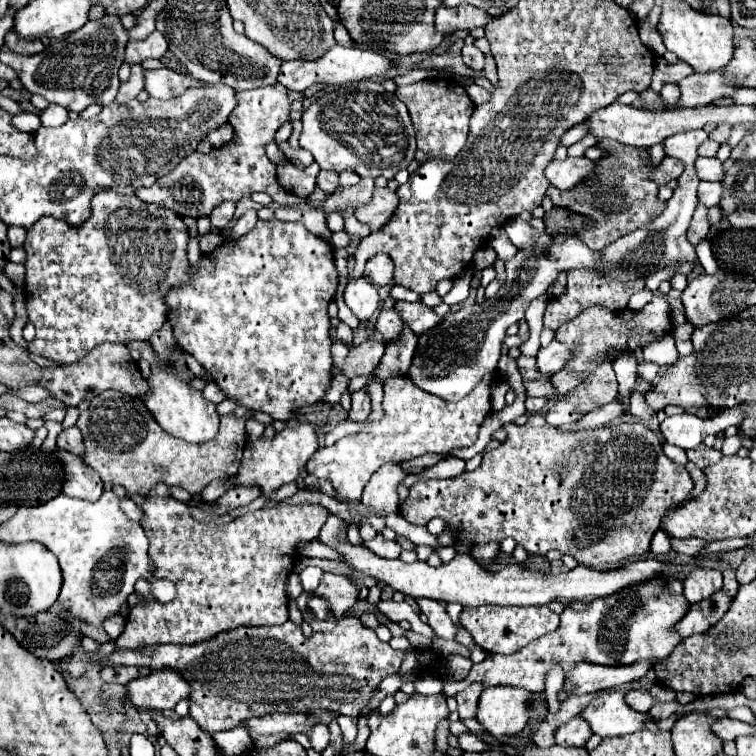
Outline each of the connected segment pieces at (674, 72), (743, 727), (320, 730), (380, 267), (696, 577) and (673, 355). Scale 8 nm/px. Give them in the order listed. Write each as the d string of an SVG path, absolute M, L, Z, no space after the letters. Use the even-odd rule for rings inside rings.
M659 57L653 71L651 89L653 91L661 91L661 87L669 81L669 83L679 83L683 77L693 75L695 69L689 69L689 65L685 65L683 61L677 61L675 64L668 64L663 57Z
M729 717L717 719L717 721L711 725L711 729L713 729L713 733L715 733L719 739L723 739L723 741L731 741L731 739L735 739L735 737L739 737L739 735L747 735L747 733L753 731L749 723L735 721L735 719L729 719Z
M317 723L313 725L313 729L309 729L309 733L305 733L313 745L313 749L317 753L321 753L327 745L329 745L329 739L331 739L331 733L329 733L329 727L323 725L323 723Z
M385 253L373 255L365 265L365 277L373 285L387 285L393 279L393 261Z
M697 565L683 581L683 593L689 599L689 603L697 603L701 599L711 597L715 591L719 591L723 585L723 575L717 569Z
M669 333L643 347L643 359L647 359L649 363L657 363L659 367L675 363L677 357L679 353L675 349L675 339Z

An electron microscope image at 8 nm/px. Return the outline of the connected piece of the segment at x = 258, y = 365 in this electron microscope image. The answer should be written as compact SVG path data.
M279 219L271 221L257 221L257 225L243 237L223 241L213 253L203 253L201 261L197 267L189 267L189 277L181 285L169 289L165 295L165 303L169 307L169 321L173 327L173 335L177 345L183 349L183 353L195 357L215 379L215 383L227 393L227 397L235 399L239 405L247 405L253 411L263 411L269 413L273 419L287 421L291 419L293 411L305 405L313 405L315 401L323 399L325 387L331 383L331 323L327 315L327 305L333 301L335 291L339 285L339 275L335 269L335 259L333 259L333 247L327 241L321 241L321 237L309 233L305 225L301 223L287 223Z

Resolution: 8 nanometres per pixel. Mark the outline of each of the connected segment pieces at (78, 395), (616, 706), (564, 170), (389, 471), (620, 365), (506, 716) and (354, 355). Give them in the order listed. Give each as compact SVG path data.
M101 343L93 351L89 351L81 361L75 361L71 365L41 367L41 381L37 381L37 385L47 389L51 397L63 401L67 407L77 407L83 399L93 399L95 395L107 389L115 389L131 397L139 397L147 389L147 383L141 377L137 363L131 359L129 349L121 343Z
M611 691L597 695L589 705L579 711L595 735L599 737L617 737L639 731L649 719L645 713L633 711L625 703L625 691Z
M567 157L563 161L553 159L545 167L545 177L557 189L567 191L567 189L573 189L583 177L587 177L593 171L593 167L595 163L589 161L587 157Z
M385 463L375 471L369 479L369 483L363 489L361 501L369 507L373 507L377 513L383 511L397 511L397 485L409 475L409 469L403 469L397 463Z
M624 352L614 363L613 369L619 381L619 395L617 399L627 405L629 403L629 393L634 387L634 376L636 376L637 361L632 353Z
M495 685L483 689L479 697L477 721L495 737L515 735L523 731L527 723L527 699L529 691L521 687Z
M365 341L361 345L351 345L343 365L333 367L333 375L341 373L347 379L351 379L355 375L371 373L379 365L379 361L385 353L383 347L385 347L385 343L381 343L381 341Z

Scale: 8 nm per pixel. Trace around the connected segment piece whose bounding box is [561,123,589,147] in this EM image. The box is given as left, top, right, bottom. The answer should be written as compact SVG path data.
M583 123L583 125L577 125L577 127L573 127L571 131L567 131L567 133L561 137L561 143L569 147L569 145L577 143L579 139L583 139L583 137L587 135L587 131L589 131L589 125L587 125L587 123Z

